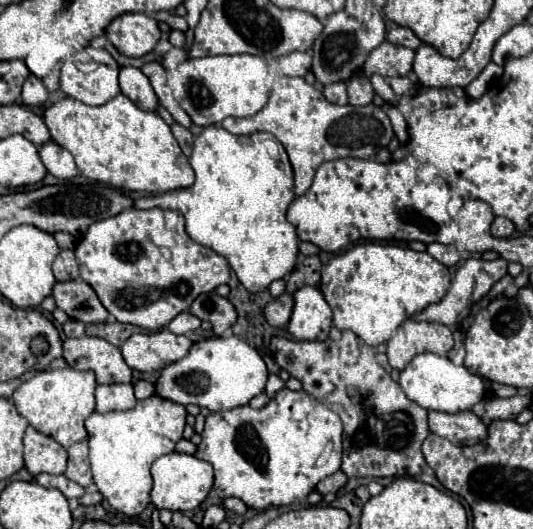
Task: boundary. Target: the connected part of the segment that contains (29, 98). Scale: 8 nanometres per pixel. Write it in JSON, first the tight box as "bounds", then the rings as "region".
{"bounds":[22,76,48,106],"region":[[[28,76],[22,86],[22,104],[26,106],[42,106],[48,98],[48,90],[44,88],[42,80],[36,76]]]}

